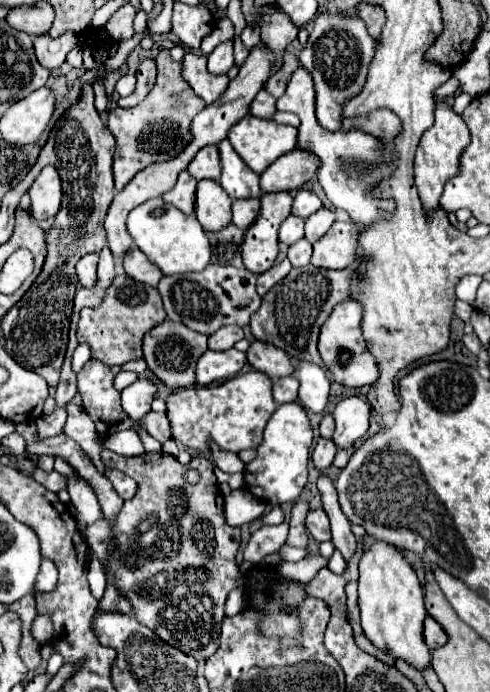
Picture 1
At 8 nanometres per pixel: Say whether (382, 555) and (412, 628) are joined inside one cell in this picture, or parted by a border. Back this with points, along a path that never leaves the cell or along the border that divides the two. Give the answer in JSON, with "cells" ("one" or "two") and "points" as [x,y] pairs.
{"cells":"one","points":[[403,592]]}

